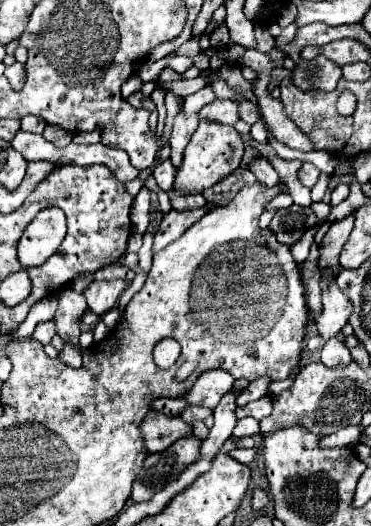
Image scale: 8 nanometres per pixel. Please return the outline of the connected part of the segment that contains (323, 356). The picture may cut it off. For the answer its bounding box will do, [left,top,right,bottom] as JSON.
[320,336,352,368]

